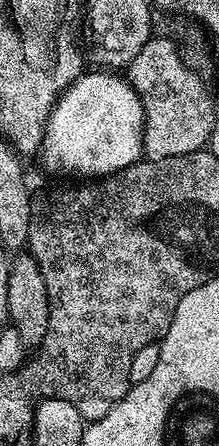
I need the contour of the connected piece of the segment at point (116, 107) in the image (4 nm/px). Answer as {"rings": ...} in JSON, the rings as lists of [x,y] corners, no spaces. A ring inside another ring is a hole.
{"rings":[[[111,71],[84,72],[76,79],[51,108],[47,130],[43,136],[41,158],[51,173],[68,173],[75,179],[102,179],[111,173],[134,165],[144,156],[143,104],[130,81]]]}

